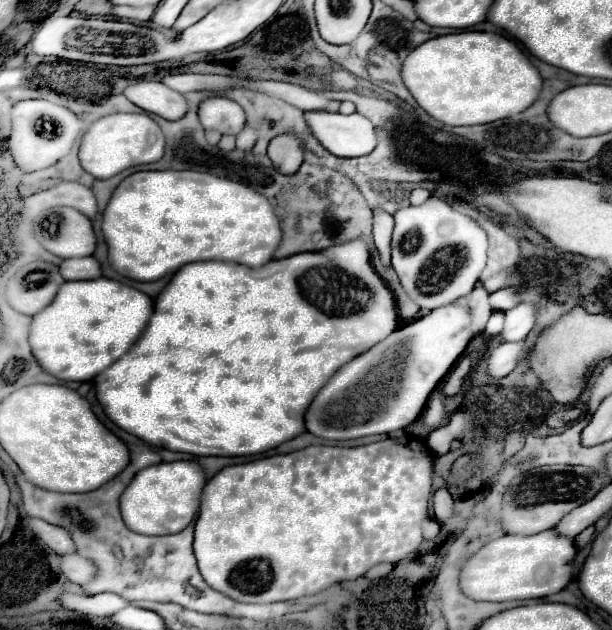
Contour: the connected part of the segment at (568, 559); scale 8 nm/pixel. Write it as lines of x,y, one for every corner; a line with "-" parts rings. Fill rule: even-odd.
544,530
540,534
532,536
514,536
506,534
498,540
492,540
484,548
480,548
462,568
460,574
460,586
466,596
472,600
488,600
488,602
506,602
506,600
528,600
528,598
546,598
550,594
556,594
564,590
576,576
578,568
574,566
576,560
576,544
568,536
560,536
558,532

